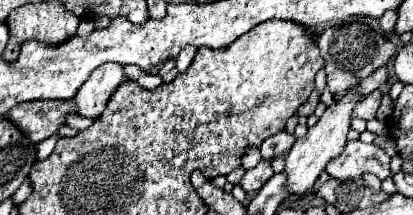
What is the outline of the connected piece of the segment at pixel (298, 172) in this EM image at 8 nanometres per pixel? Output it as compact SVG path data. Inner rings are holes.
M355 87L343 95L341 99L337 99L333 105L327 107L327 111L323 113L323 117L317 121L315 127L311 127L307 131L305 137L297 139L293 149L287 153L287 167L285 167L285 173L287 173L287 191L289 193L295 193L295 195L305 195L317 181L319 173L327 167L329 161L335 159L335 155L339 155L343 149L345 149L345 143L347 143L347 133L351 129L351 113L353 113L353 107L365 99L365 95L357 93Z

